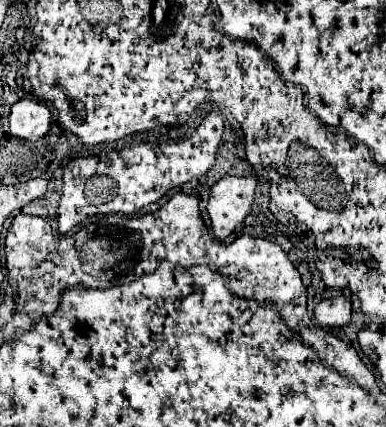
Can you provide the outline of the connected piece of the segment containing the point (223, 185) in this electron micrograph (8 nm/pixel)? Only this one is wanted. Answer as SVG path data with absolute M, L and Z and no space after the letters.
M227 175L213 185L207 211L211 217L213 233L219 239L229 237L235 231L235 227L243 223L253 205L256 185L257 177L253 175Z

